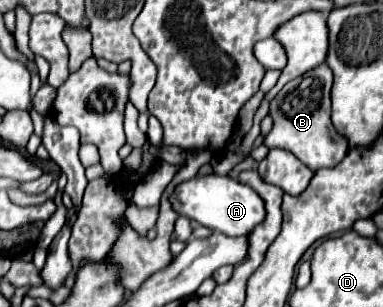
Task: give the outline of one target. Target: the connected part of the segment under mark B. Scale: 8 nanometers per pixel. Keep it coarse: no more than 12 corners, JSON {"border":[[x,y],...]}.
{"border":[[327,65],[269,101],[263,143],[311,171],[335,167],[347,141],[333,129]]}

